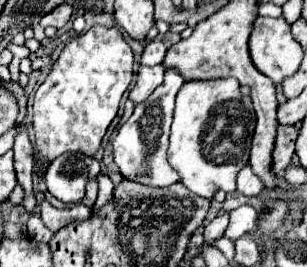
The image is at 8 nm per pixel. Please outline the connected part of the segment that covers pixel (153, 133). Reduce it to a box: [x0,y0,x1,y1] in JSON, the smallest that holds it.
[113,70,183,186]

